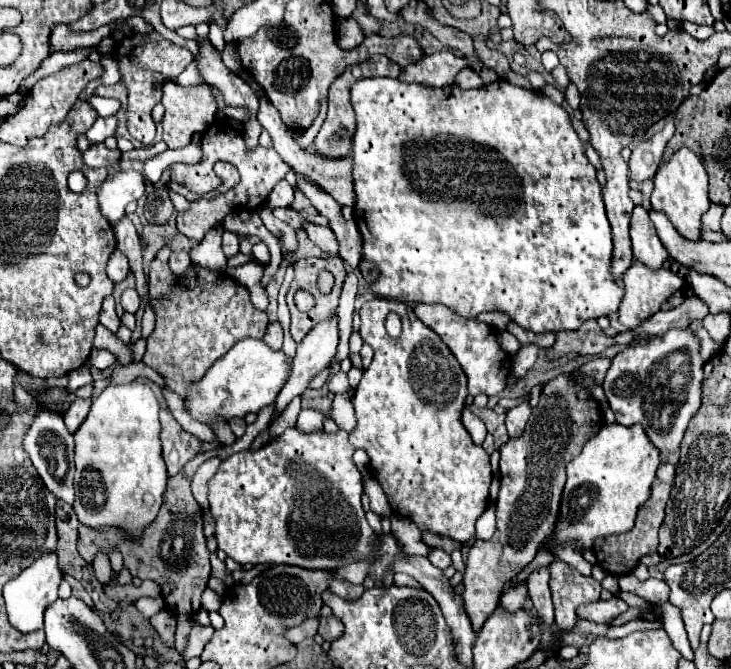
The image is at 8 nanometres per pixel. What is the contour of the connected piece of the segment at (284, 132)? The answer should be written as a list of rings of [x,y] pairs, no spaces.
[[[260,100],[260,110],[258,110],[258,120],[262,124],[264,130],[268,130],[268,134],[272,136],[274,142],[274,150],[282,156],[282,160],[286,160],[298,174],[302,174],[306,180],[310,180],[312,184],[316,184],[318,188],[322,188],[324,192],[328,192],[340,206],[352,206],[356,202],[356,192],[354,192],[354,180],[352,180],[352,158],[324,158],[318,153],[309,153],[302,150],[294,138],[290,128],[286,128],[286,124],[282,124],[276,108],[268,102],[268,100]]]

